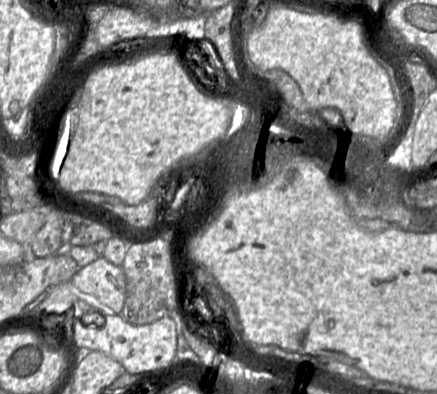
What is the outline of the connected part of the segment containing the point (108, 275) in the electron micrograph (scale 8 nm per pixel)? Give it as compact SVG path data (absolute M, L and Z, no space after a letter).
M99 256L80 268L71 283L83 293L94 295L114 313L122 312L126 300L126 277L121 266Z

